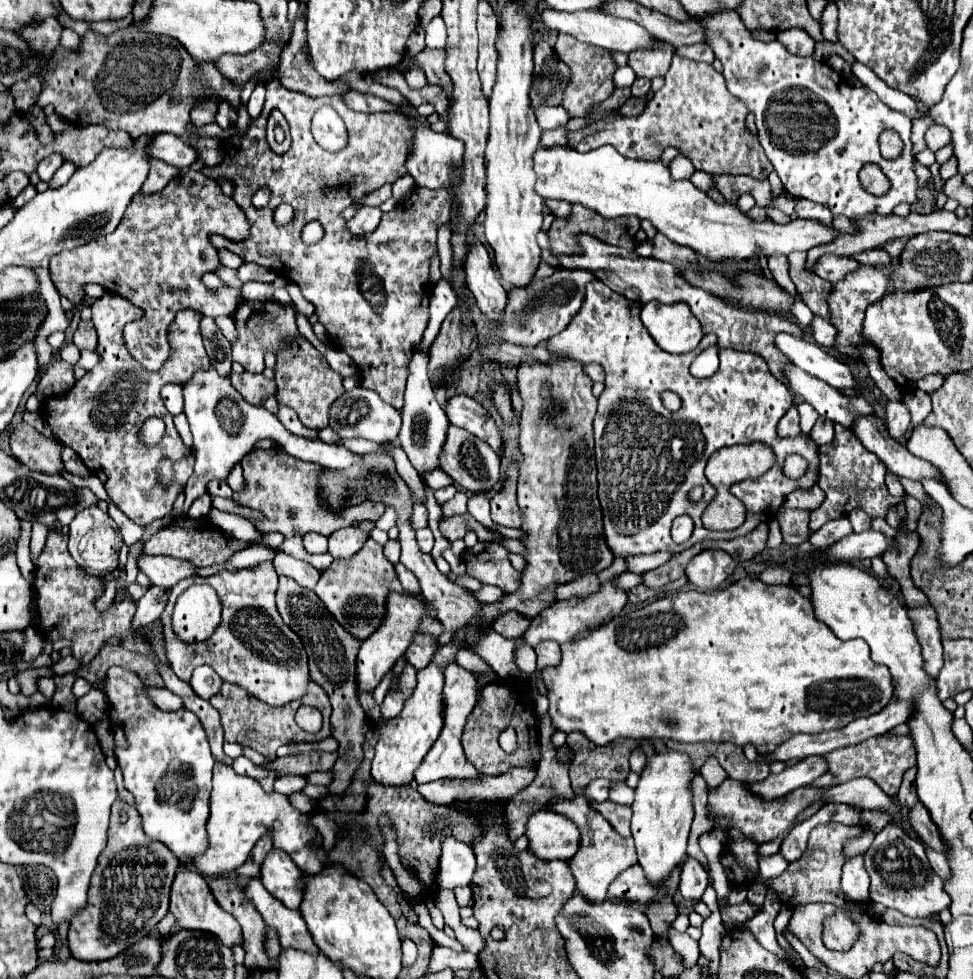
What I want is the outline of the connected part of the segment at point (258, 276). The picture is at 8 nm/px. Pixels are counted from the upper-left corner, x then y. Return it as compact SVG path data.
M244 263L240 269L238 269L238 277L242 281L260 281L260 283L274 283L276 279L276 273L256 265L256 263Z

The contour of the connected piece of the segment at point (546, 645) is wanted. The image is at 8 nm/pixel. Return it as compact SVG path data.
M542 641L534 647L536 655L538 655L538 671L542 671L544 667L556 667L562 659L562 651L558 649L558 643L554 641Z

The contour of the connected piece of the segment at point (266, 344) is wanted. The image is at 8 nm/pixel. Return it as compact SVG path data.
M244 301L236 315L232 317L238 329L238 341L232 343L232 359L236 361L250 373L262 373L265 369L264 353L272 351L276 353L280 347L278 343L282 343L282 339L290 337L298 337L298 329L296 329L296 321L294 321L294 309L292 307L284 307L276 301L264 301L264 303L254 303L254 301Z

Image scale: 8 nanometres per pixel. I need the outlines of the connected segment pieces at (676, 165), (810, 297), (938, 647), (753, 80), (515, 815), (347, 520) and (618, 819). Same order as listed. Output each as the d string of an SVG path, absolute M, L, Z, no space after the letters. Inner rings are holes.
M678 155L670 163L670 173L676 179L690 179L690 175L694 173L694 165L692 165L692 161L688 161L688 157Z
M802 255L790 257L790 277L796 283L798 295L806 303L806 307L824 319L830 319L826 297L832 285L828 281L822 281L818 275L802 269Z
M922 605L922 607L910 607L908 617L914 625L916 639L922 649L922 659L924 659L924 671L930 677L938 677L944 659L942 659L942 639L940 639L940 629L938 629L938 619L936 611L932 605Z
M716 13L716 17L704 17L704 21L700 23L708 29L708 37L712 37L712 51L724 67L722 75L726 79L728 91L734 97L742 99L748 105L750 113L754 115L758 139L788 195L796 199L822 203L832 211L832 215L844 215L852 221L858 221L868 213L890 215L896 205L916 201L918 183L914 175L914 155L910 143L912 121L904 113L886 107L872 89L854 87L824 61L792 55L784 49L780 41L770 41L770 43L756 41L754 37L750 37L750 31L744 27L738 13L720 13L720 15ZM886 129L892 129L904 141L904 149L896 159L884 159L880 153L878 137ZM866 163L878 165L882 173L888 177L890 189L886 195L872 195L860 185L858 171Z
M546 713L546 715L540 719L540 723L538 723L542 759L540 759L538 769L536 769L536 779L528 785L528 789L524 789L524 793L516 795L516 797L512 799L512 803L508 803L508 805L504 807L508 825L510 825L510 837L512 837L512 841L516 841L518 837L524 835L526 823L528 823L528 819L530 819L532 813L536 813L536 811L540 811L540 809L546 809L546 807L550 805L550 801L554 801L554 799L564 799L564 801L572 801L572 799L574 799L574 795L572 795L572 791L570 791L570 779L568 779L568 767L570 767L570 763L568 763L568 761L560 761L560 759L556 757L556 745L550 741L550 737L552 737L556 731L558 731L558 729L552 725L550 715Z
M284 449L252 451L242 459L242 467L244 491L236 491L232 495L232 501L240 507L250 507L264 515L264 523L254 525L260 533L276 531L288 539L294 535L306 535L314 531L330 537L340 527L350 527L360 521L372 521L384 513L384 505L372 501L344 509L340 513L320 513L320 505L316 505L316 477L320 473L320 465L290 457Z
M586 797L590 809L594 809L596 813L600 813L606 821L610 821L610 825L622 835L622 837L630 837L630 829L628 829L628 821L632 817L632 809L624 807L624 805L616 805L612 801L594 801L592 797Z

